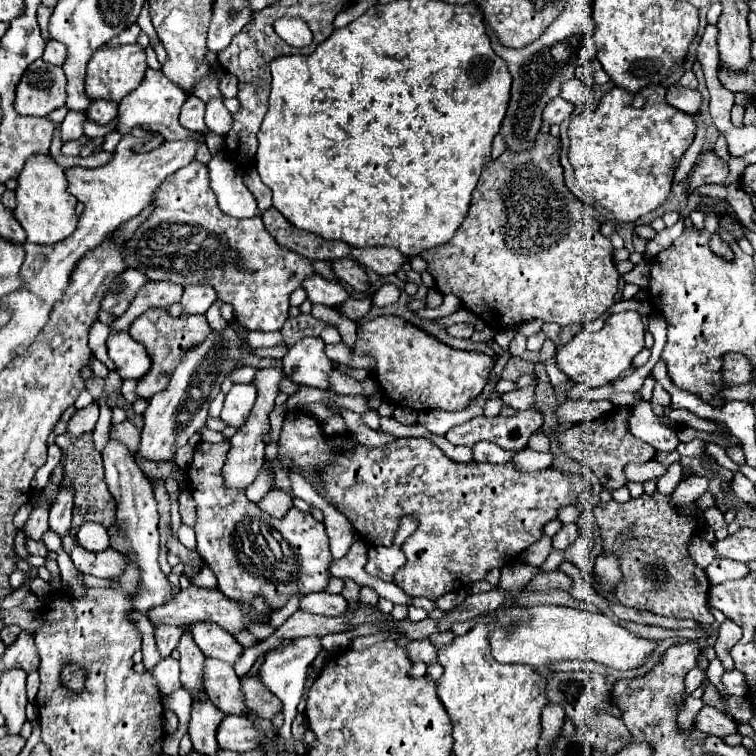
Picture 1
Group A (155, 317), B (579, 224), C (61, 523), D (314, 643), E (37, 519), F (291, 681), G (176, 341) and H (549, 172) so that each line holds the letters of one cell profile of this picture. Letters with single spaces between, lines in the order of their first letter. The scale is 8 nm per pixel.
A G
B H
C
D F
E

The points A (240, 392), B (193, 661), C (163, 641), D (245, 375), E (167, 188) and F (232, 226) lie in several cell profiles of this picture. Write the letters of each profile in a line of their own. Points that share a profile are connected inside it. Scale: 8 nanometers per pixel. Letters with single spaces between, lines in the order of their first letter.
A
B
C
D
E F

